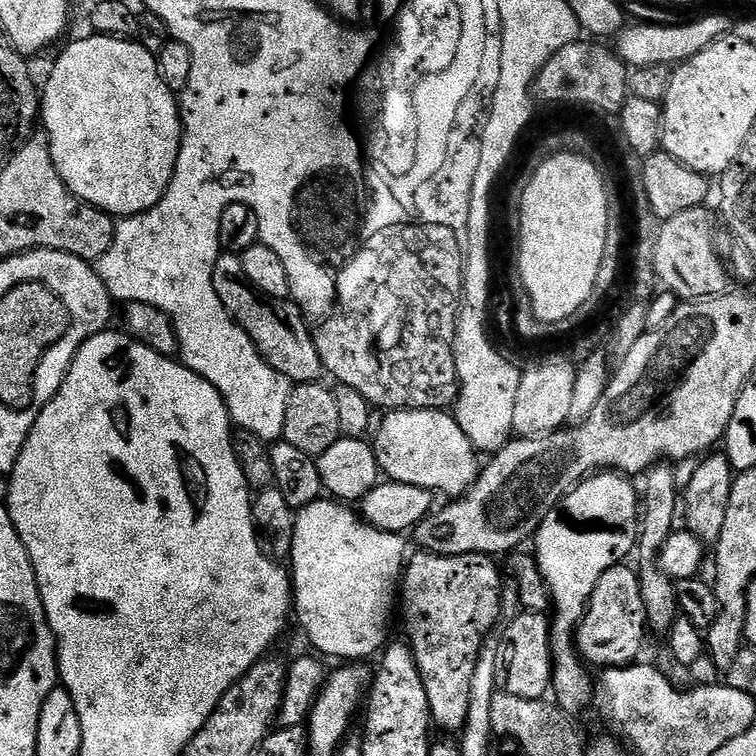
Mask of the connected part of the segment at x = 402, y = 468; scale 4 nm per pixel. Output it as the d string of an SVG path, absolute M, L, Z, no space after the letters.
M393 409L383 415L379 430L373 435L372 445L376 464L379 465L381 473L393 483L418 486L436 494L446 494L448 498L459 498L467 495L479 476L478 454L469 438L463 434L462 428L458 426L455 415L446 410Z

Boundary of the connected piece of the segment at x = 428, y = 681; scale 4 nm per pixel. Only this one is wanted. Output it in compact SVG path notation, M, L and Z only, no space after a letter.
M416 550L407 557L403 568L402 583L398 589L398 604L404 607L404 632L406 642L412 648L412 653L418 666L418 674L422 674L422 686L426 686L426 698L430 702L430 714L432 723L438 729L445 728L448 732L459 733L466 722L466 714L470 714L470 681L474 678L474 666L478 662L478 654L482 650L485 640L493 635L496 619L500 616L500 572L496 569L496 564L491 555L483 552L474 554L458 554L457 556L439 556L433 552Z

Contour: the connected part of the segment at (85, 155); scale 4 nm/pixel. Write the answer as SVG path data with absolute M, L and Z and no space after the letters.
M88 34L85 40L74 41L57 58L56 65L53 66L52 73L48 76L48 85L45 88L43 85L42 88L42 128L48 137L50 154L54 158L54 166L58 170L62 182L66 182L66 186L85 204L93 204L94 207L101 208L113 218L142 214L153 208L162 198L162 194L166 194L166 190L170 186L170 178L176 169L178 150L184 133L184 127L180 121L177 93L172 92L170 86L166 86L166 82L162 82L162 74L158 74L156 53L146 50L135 39L99 34Z

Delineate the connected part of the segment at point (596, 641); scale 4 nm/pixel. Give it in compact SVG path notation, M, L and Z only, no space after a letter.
M624 562L615 564L598 578L598 586L594 586L594 594L588 599L584 619L576 629L576 646L581 660L589 665L597 664L600 670L622 668L639 661L644 635L650 632L646 602L642 602L640 574L635 567L628 566Z

